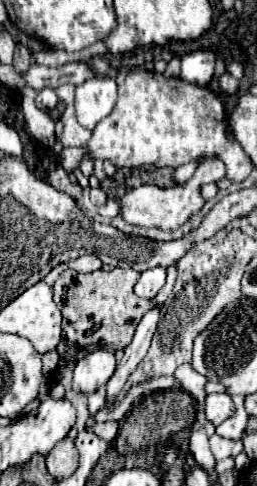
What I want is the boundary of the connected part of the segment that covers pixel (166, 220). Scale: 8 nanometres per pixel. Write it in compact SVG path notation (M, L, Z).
M209 157L203 163L199 163L195 175L185 183L185 185L175 185L171 189L161 189L157 185L141 185L133 191L127 191L121 199L121 213L123 219L131 225L141 225L141 227L161 227L161 229L177 229L179 225L183 225L191 213L199 211L203 207L203 197L199 193L203 183L211 183L211 181L219 181L225 177L225 167L223 161L219 157Z

